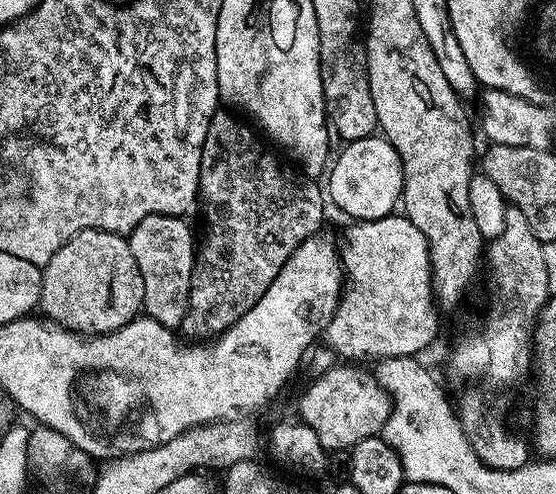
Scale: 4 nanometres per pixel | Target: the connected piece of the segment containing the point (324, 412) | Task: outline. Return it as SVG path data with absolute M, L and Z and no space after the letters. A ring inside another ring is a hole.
M342 362L327 372L319 372L302 396L301 423L308 425L328 450L352 449L364 438L379 435L390 417L389 392L382 389L373 374L358 368Z

